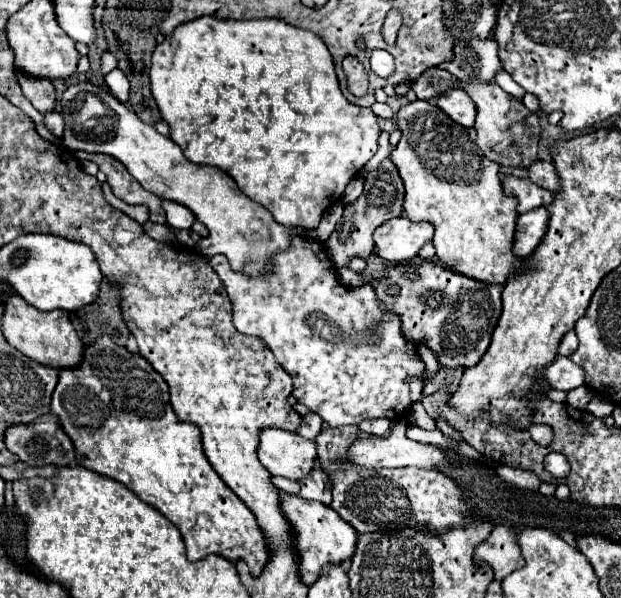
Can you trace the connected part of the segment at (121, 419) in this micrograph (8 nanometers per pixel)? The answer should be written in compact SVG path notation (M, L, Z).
M109 335L97 337L97 341L85 347L83 359L77 367L59 371L51 413L57 415L63 431L73 439L77 463L85 469L129 485L143 501L151 503L159 513L163 513L181 531L189 559L203 559L209 553L219 553L229 561L243 559L249 565L251 575L261 573L269 553L255 515L237 495L233 495L233 491L207 461L199 429L185 421L179 423L179 417L169 401L169 387L165 379L143 355L127 351Z

